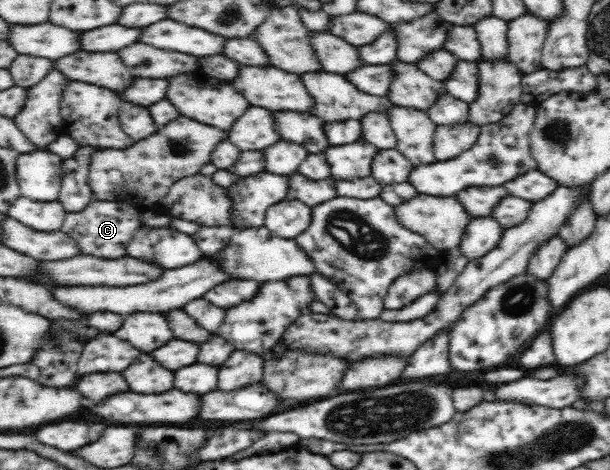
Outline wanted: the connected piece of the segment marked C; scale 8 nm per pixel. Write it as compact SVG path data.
M94 201L82 211L67 213L61 231L72 237L79 251L102 259L120 259L127 255L128 243L136 230L143 225L140 221L140 210L128 202Z

